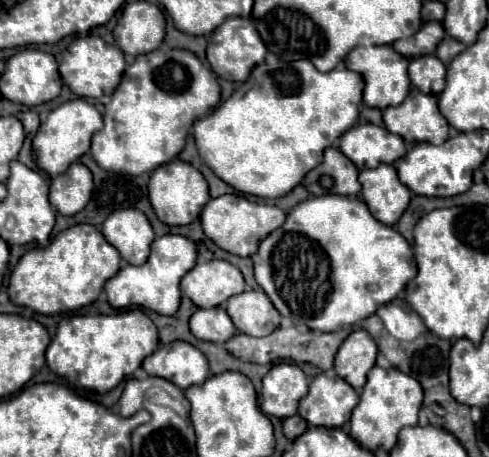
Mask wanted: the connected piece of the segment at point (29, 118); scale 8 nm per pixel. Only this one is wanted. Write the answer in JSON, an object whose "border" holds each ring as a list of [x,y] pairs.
{"border":[[[33,110],[19,112],[17,118],[21,120],[21,124],[25,126],[25,130],[27,130],[29,134],[35,134],[35,132],[37,132],[37,128],[39,128],[39,114],[37,114],[37,112],[33,112]]]}

